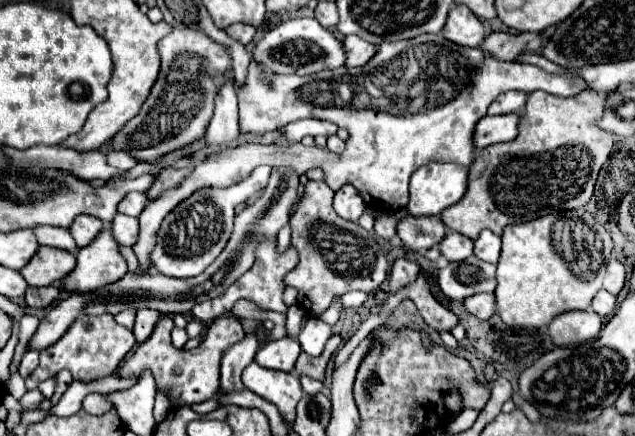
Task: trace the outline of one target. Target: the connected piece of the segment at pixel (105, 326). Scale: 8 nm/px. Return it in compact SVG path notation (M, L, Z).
M80 313L80 317L76 317L76 321L70 325L70 329L64 333L64 337L60 337L60 341L56 341L48 349L40 351L40 365L36 367L36 371L32 371L28 375L26 385L28 385L28 389L36 389L38 383L54 377L54 373L58 373L60 369L68 369L72 373L72 377L82 383L90 383L100 377L114 375L116 369L120 367L120 361L126 357L126 353L132 347L134 347L132 331L118 325L114 321L114 315Z

